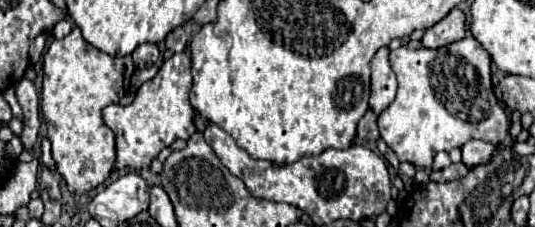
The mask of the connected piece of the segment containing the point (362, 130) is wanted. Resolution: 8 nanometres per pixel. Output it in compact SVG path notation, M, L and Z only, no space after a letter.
M367 110L365 116L361 118L359 126L357 126L357 138L367 140L367 142L377 142L379 140L379 128L377 128L377 116Z

